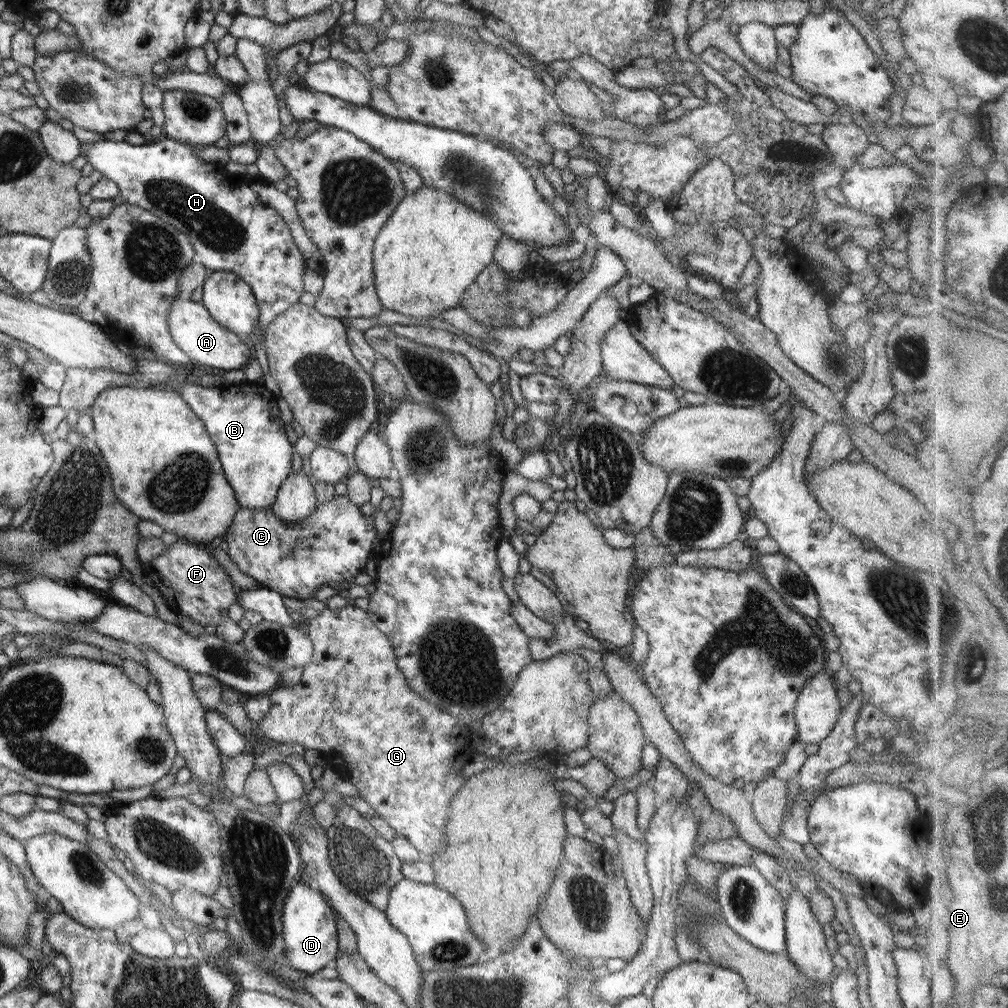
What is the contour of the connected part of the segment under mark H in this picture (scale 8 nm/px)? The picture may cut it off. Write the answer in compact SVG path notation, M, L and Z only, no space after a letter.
M168 137L160 144L132 145L125 140L119 142L105 138L95 143L81 142L81 155L86 157L86 161L94 170L119 186L119 194L124 197L126 203L156 214L188 235L198 261L206 268L233 272L249 285L260 309L258 327L266 330L276 315L300 303L304 292L302 274L304 268L308 268L304 263L305 258L286 221L276 210L260 202L259 196L252 190L251 179L228 172L222 164L205 162L199 150L197 146Z

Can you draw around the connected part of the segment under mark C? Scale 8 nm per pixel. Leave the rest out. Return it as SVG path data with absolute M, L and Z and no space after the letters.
M336 495L328 503L317 504L316 511L302 521L287 524L274 515L272 508L266 511L242 509L235 515L234 522L227 531L228 554L237 568L255 579L262 587L309 603L319 588L330 582L349 585L358 574L364 572L368 556L376 549L379 539L372 517L364 516L360 508L346 495Z

